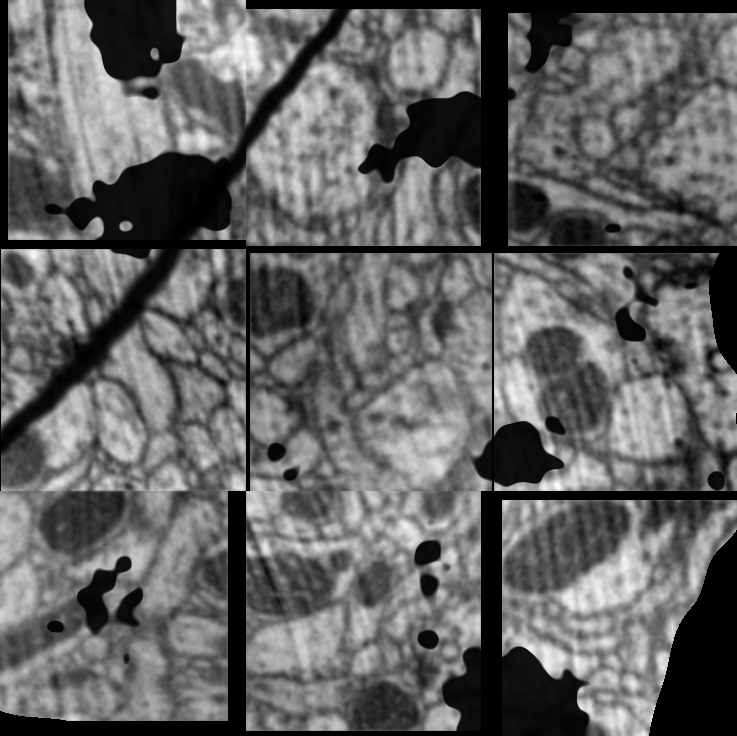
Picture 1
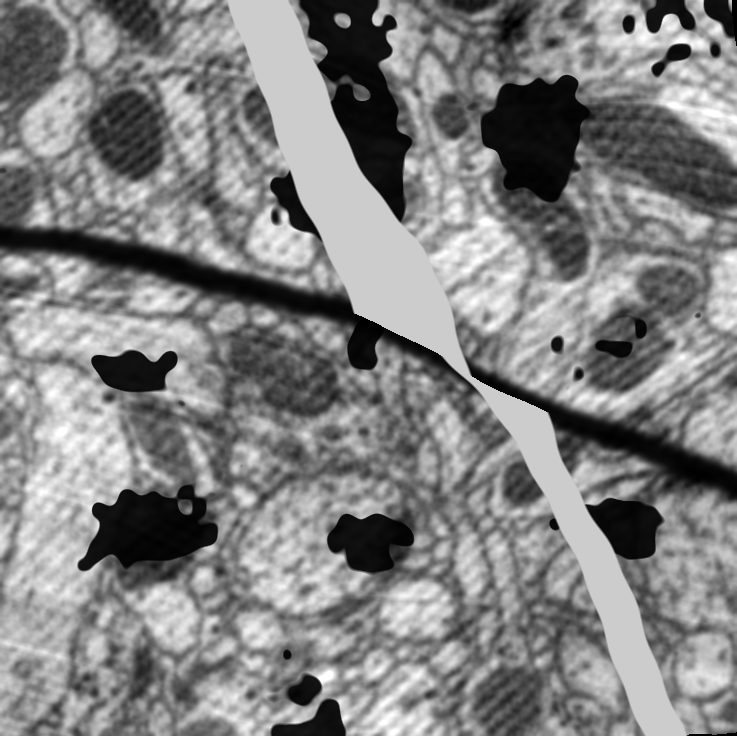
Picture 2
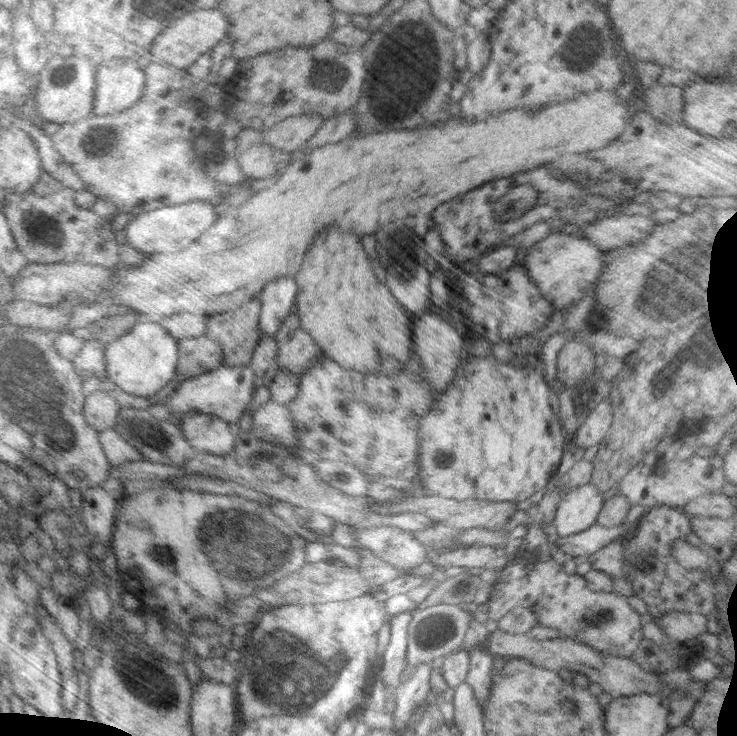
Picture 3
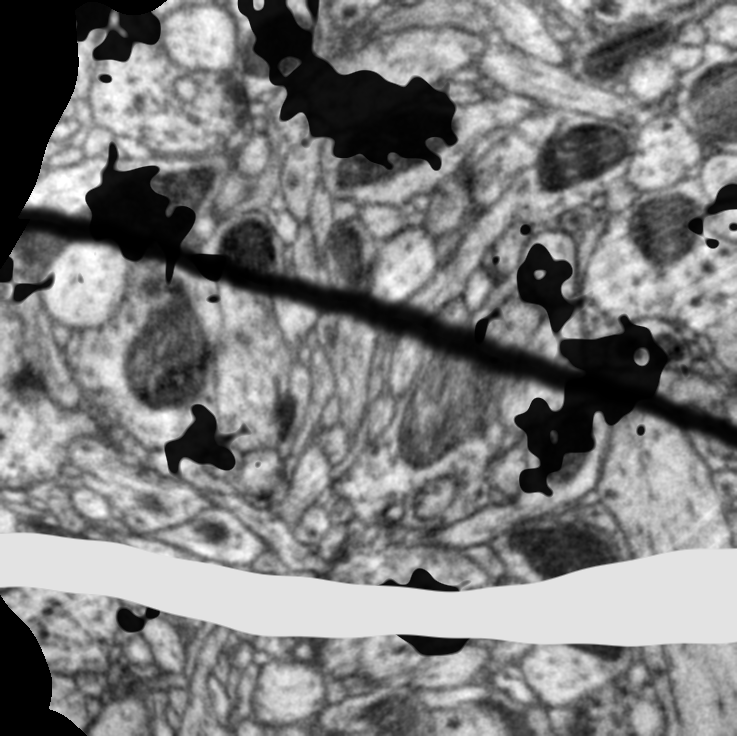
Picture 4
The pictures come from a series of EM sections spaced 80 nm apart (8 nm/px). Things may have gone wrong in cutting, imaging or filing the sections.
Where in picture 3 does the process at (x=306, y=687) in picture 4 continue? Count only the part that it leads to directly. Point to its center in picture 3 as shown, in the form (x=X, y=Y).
(x=576, y=509)

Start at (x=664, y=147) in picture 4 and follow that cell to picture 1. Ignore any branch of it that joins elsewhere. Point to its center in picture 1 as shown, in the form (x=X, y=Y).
(x=0, y=523)

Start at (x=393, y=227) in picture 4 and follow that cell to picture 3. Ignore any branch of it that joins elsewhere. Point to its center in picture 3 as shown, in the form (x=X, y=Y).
(x=100, y=411)

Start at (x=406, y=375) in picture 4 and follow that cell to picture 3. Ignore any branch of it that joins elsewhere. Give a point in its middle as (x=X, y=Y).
(x=274, y=425)

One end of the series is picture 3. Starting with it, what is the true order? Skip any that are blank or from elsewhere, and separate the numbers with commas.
3, 1, 2, 4

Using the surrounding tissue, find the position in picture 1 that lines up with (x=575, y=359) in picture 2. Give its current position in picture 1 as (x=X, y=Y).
(x=507, y=347)

